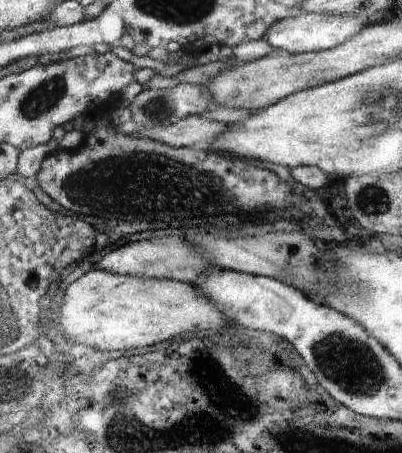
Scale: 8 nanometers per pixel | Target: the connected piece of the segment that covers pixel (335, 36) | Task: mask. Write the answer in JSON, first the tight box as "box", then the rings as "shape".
{"box":[265,13,364,54],"shape":[[[302,13],[300,16],[278,21],[269,29],[265,40],[274,49],[285,50],[290,54],[330,50],[358,34],[364,28],[360,20],[362,18],[350,15]]]}

